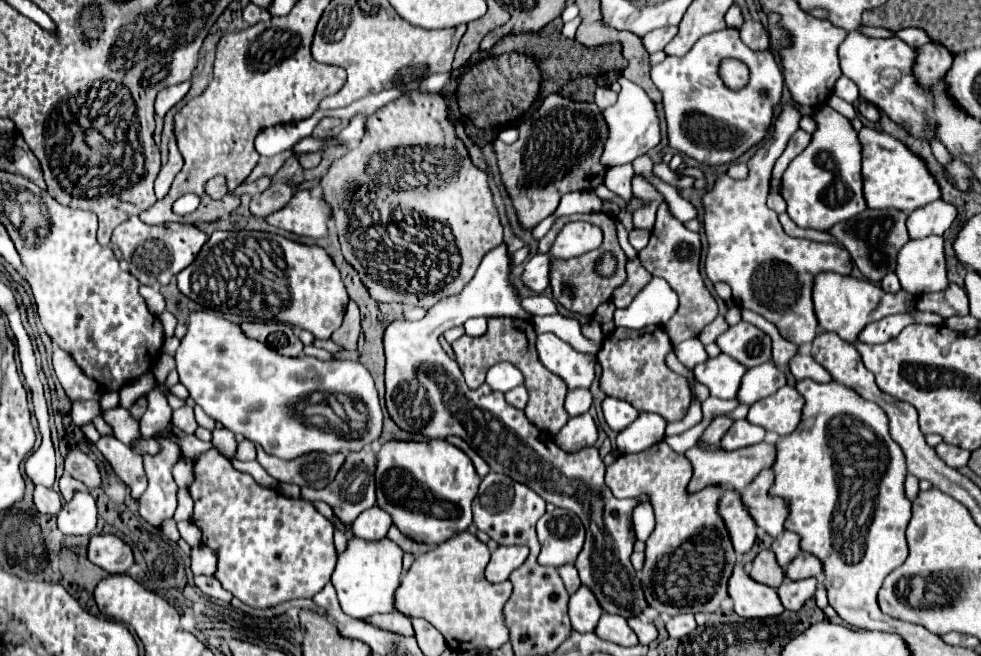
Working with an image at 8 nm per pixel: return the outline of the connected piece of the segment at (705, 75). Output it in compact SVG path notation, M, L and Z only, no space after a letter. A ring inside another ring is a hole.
M725 28L725 30L699 38L697 44L683 58L667 56L661 64L651 68L651 80L663 94L663 112L667 122L669 146L701 164L729 164L735 158L739 158L743 152L747 152L751 146L755 146L769 132L769 126L775 118L775 108L781 100L781 90L783 90L783 74L779 70L775 56L769 50L755 52L747 48L739 38L739 30L735 28ZM727 56L743 60L751 70L751 80L743 90L733 92L725 88L717 74L721 58L727 58Z

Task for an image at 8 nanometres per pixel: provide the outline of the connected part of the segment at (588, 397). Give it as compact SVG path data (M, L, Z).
M575 388L569 390L565 398L565 409L570 417L586 413L593 402L591 392L587 388Z

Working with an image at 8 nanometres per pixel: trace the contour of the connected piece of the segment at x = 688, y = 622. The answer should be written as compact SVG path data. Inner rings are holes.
M679 614L679 616L673 616L669 622L667 622L667 632L669 636L673 638L681 638L681 636L687 636L689 632L695 630L695 618L693 614Z

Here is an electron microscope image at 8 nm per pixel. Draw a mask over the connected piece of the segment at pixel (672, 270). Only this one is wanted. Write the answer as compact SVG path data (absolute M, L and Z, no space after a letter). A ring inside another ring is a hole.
M663 202L657 210L657 220L651 230L651 242L639 252L641 264L649 270L651 276L659 276L669 282L669 286L679 294L679 308L673 318L663 324L673 346L683 340L699 336L699 332L717 318L717 302L711 292L705 288L705 282L699 274L699 256L701 256L701 240L697 232L689 232L679 220L669 214L667 204Z

